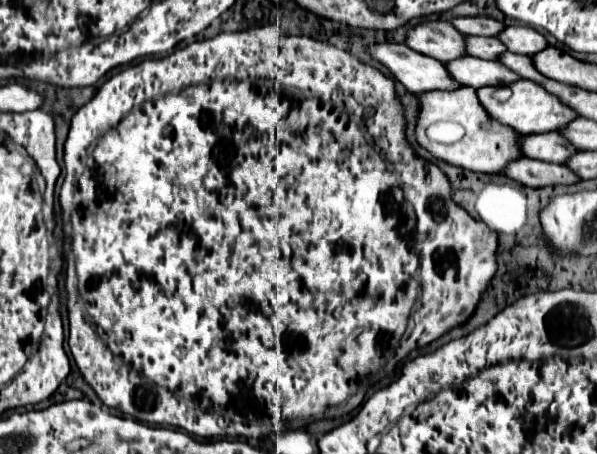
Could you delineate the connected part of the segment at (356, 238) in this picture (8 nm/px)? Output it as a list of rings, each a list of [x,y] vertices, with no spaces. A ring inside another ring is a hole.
[[[270,24],[270,26],[260,26],[260,28],[252,28],[252,30],[244,30],[244,32],[232,32],[232,34],[228,34],[228,32],[222,32],[222,34],[218,34],[218,36],[214,36],[214,38],[210,38],[210,40],[204,40],[204,42],[194,42],[194,44],[190,44],[190,46],[186,46],[186,48],[182,48],[182,50],[176,50],[176,52],[174,52],[174,54],[170,54],[170,56],[166,56],[166,58],[158,58],[158,60],[154,60],[154,58],[152,58],[152,60],[144,60],[144,62],[140,62],[140,64],[134,64],[134,66],[128,66],[128,68],[124,68],[124,70],[120,70],[120,72],[118,72],[118,74],[114,74],[114,76],[112,76],[112,78],[108,78],[108,80],[106,80],[106,82],[104,82],[104,84],[102,84],[102,88],[100,88],[100,90],[98,90],[98,92],[96,92],[96,96],[94,96],[94,98],[92,98],[92,100],[90,100],[90,102],[88,102],[88,104],[84,104],[84,106],[82,106],[82,108],[80,108],[80,110],[78,110],[78,112],[76,112],[76,114],[74,114],[74,116],[72,116],[72,122],[70,122],[70,134],[68,134],[68,138],[66,138],[66,142],[65,142],[65,145],[64,145],[64,165],[65,165],[65,171],[66,171],[66,174],[68,174],[68,172],[74,172],[74,174],[76,174],[76,192],[74,192],[74,182],[63,182],[63,184],[62,184],[62,187],[61,187],[61,190],[60,190],[60,193],[59,193],[59,202],[60,202],[60,206],[61,206],[61,210],[62,210],[62,215],[63,215],[63,222],[64,222],[64,229],[63,229],[63,230],[66,230],[66,219],[68,219],[68,215],[70,215],[70,218],[72,218],[72,208],[74,208],[74,206],[76,206],[76,204],[78,204],[78,206],[76,206],[76,214],[74,214],[74,218],[72,218],[72,228],[74,228],[74,230],[72,230],[72,248],[74,248],[74,252],[76,252],[76,261],[75,261],[75,255],[74,255],[74,254],[73,254],[73,253],[72,253],[72,251],[71,251],[71,249],[70,249],[70,241],[69,241],[69,240],[68,240],[68,242],[67,242],[67,244],[65,244],[65,245],[64,245],[64,249],[63,249],[63,254],[64,254],[64,257],[65,257],[65,260],[66,260],[66,262],[67,262],[67,263],[68,263],[68,264],[66,264],[66,270],[67,270],[67,271],[66,271],[66,279],[65,279],[65,287],[66,287],[66,289],[67,289],[67,292],[68,292],[68,294],[67,294],[67,295],[68,295],[68,298],[67,298],[67,300],[68,300],[68,301],[67,301],[67,307],[68,307],[68,314],[70,314],[70,312],[72,312],[72,310],[70,310],[70,308],[72,308],[72,306],[68,306],[68,304],[84,304],[84,312],[88,312],[88,316],[78,316],[78,318],[70,318],[70,338],[68,338],[68,346],[70,346],[70,352],[72,352],[72,356],[74,356],[74,360],[76,360],[76,364],[78,364],[78,368],[80,368],[80,372],[82,372],[82,376],[84,376],[84,378],[86,378],[86,382],[88,382],[88,384],[90,384],[90,386],[92,386],[92,388],[94,388],[94,392],[96,392],[96,394],[98,394],[98,396],[100,396],[100,400],[102,400],[102,402],[104,402],[104,404],[106,404],[106,406],[110,406],[110,408],[118,408],[118,410],[122,410],[122,412],[124,412],[124,414],[130,414],[130,416],[134,416],[134,418],[136,418],[136,420],[140,420],[140,422],[148,422],[148,424],[168,424],[168,426],[176,426],[176,428],[182,428],[182,430],[186,430],[186,432],[188,432],[188,434],[194,434],[194,436],[200,436],[200,438],[214,438],[214,436],[246,436],[246,438],[250,438],[250,436],[256,436],[256,438],[262,438],[262,436],[266,436],[266,434],[272,434],[272,432],[278,432],[278,430],[286,430],[286,424],[288,424],[288,422],[290,422],[290,420],[296,420],[296,418],[302,418],[302,420],[304,420],[304,422],[310,422],[310,420],[320,420],[320,418],[334,418],[334,416],[340,416],[340,414],[344,414],[344,412],[350,412],[350,410],[354,410],[354,408],[358,408],[358,406],[360,406],[360,404],[362,404],[362,400],[364,400],[364,394],[366,394],[366,392],[368,392],[368,388],[370,388],[370,386],[374,386],[374,384],[376,384],[376,382],[378,382],[378,380],[380,380],[380,378],[382,378],[382,376],[384,376],[384,374],[390,374],[390,372],[394,372],[394,368],[396,368],[396,366],[398,366],[398,362],[400,362],[400,360],[402,360],[402,358],[406,358],[406,356],[408,356],[408,352],[410,352],[410,350],[412,350],[412,348],[416,348],[416,346],[420,346],[420,344],[422,344],[422,346],[426,346],[426,344],[430,344],[430,342],[432,342],[432,340],[436,340],[436,338],[438,338],[438,336],[442,336],[442,334],[444,334],[444,332],[448,332],[448,330],[450,330],[450,328],[454,328],[454,326],[460,326],[460,324],[464,324],[464,322],[466,322],[466,320],[468,320],[468,318],[470,318],[470,316],[472,316],[472,312],[474,312],[474,308],[476,308],[476,304],[478,304],[478,300],[480,300],[480,294],[482,294],[482,290],[486,290],[486,286],[488,286],[488,282],[490,282],[490,278],[492,278],[492,276],[494,276],[494,272],[496,272],[496,232],[492,232],[492,230],[490,230],[490,228],[488,228],[488,226],[486,226],[486,224],[482,224],[482,222],[476,222],[476,220],[474,220],[474,218],[472,218],[472,216],[470,216],[470,214],[468,214],[468,212],[466,212],[466,210],[462,210],[462,208],[460,208],[460,206],[456,206],[456,204],[454,204],[454,202],[452,202],[452,200],[450,200],[450,194],[448,194],[448,192],[450,192],[450,182],[448,182],[448,178],[446,178],[446,176],[444,176],[444,172],[442,172],[442,170],[440,170],[440,168],[438,168],[438,166],[436,166],[436,164],[432,164],[432,162],[428,162],[428,160],[420,160],[420,158],[416,158],[416,156],[414,156],[414,154],[412,154],[412,150],[410,150],[410,146],[408,146],[408,144],[406,144],[406,140],[404,140],[404,116],[402,116],[402,106],[400,106],[400,104],[398,104],[398,100],[396,100],[396,94],[394,94],[394,80],[392,80],[392,78],[388,78],[388,76],[384,76],[384,74],[382,74],[382,72],[380,72],[380,70],[376,70],[376,68],[372,68],[372,66],[368,66],[368,64],[362,64],[362,62],[360,62],[360,60],[356,60],[356,58],[354,58],[354,56],[350,56],[350,54],[348,54],[348,52],[342,52],[342,50],[338,50],[338,48],[336,48],[336,46],[330,46],[330,44],[326,44],[326,42],[316,42],[316,40],[312,40],[312,38],[306,38],[306,36],[284,36],[284,34],[280,34],[280,30],[278,30],[278,26],[274,26],[274,24]],[[90,152],[92,152],[92,158],[94,158],[94,170],[92,170],[92,172],[90,172],[90,170],[88,170],[88,158],[90,158]],[[418,288],[420,288],[420,294],[424,294],[424,300],[422,300],[422,302],[420,302],[420,304],[422,304],[422,308],[414,308],[414,312],[412,312],[412,306],[414,306],[414,302],[416,302],[416,298],[418,298]],[[410,316],[412,316],[412,320],[414,320],[414,328],[412,328],[412,332],[410,332],[410,334],[408,334],[408,336],[404,336],[404,334],[406,334],[406,328],[408,328],[408,320],[410,320]],[[102,342],[104,342],[104,344],[106,344],[106,346],[108,346],[108,348],[110,348],[110,352],[112,352],[112,354],[102,354]]]

